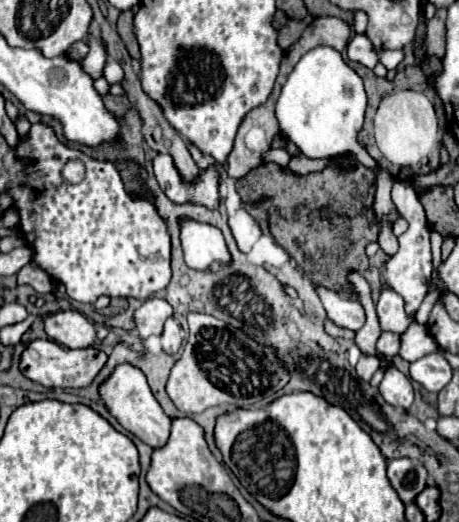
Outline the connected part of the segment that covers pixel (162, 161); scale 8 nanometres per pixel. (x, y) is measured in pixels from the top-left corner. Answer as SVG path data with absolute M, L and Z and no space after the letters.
M157 154L157 158L153 160L153 168L155 168L155 178L161 186L161 190L165 192L165 196L175 202L175 204L183 204L183 202L193 202L193 204L205 204L205 182L203 178L197 180L197 184L183 184L177 168L173 166L173 160L169 154Z

